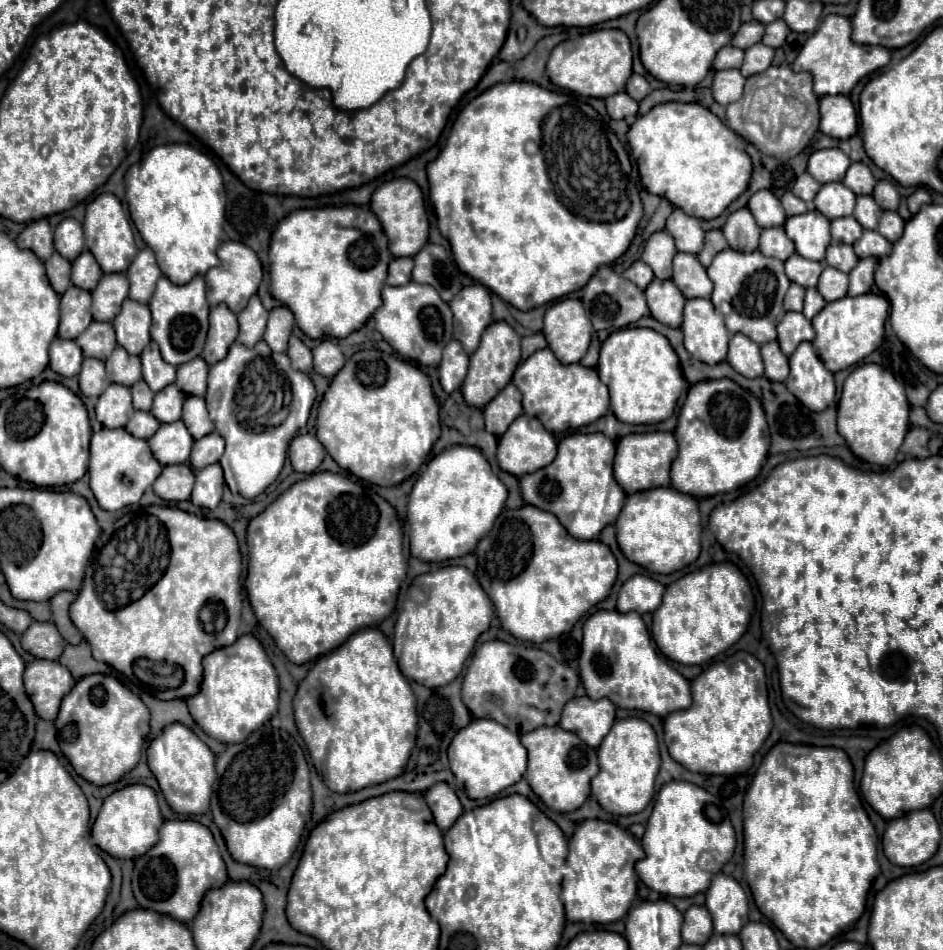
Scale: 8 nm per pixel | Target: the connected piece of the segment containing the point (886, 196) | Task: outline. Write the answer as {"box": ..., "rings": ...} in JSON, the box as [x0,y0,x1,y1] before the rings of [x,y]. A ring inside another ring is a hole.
{"box":[873,180,899,210],"rings":[[[889,180],[877,182],[877,186],[873,190],[873,198],[883,210],[897,210],[897,206],[899,206],[899,192],[897,192],[895,184],[891,184]]]}

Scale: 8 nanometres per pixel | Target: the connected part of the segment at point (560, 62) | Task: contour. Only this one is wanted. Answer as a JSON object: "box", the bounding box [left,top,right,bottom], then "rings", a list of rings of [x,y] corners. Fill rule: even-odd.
{"box":[547,30,633,98],"rings":[[[593,30],[557,44],[547,60],[547,76],[559,88],[577,92],[581,96],[607,98],[625,90],[625,82],[633,73],[632,62],[631,44],[623,30]]]}

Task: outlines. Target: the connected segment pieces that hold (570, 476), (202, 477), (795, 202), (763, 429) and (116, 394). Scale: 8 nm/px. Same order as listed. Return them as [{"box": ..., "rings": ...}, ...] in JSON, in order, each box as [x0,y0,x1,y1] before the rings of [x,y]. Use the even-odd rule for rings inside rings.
[{"box":[519,432,625,540],"rings":[[[601,432],[565,436],[549,466],[519,478],[523,500],[553,512],[573,538],[593,540],[605,526],[617,520],[625,500],[623,488],[613,480],[613,458],[615,442]]]},{"box":[191,464,223,510],"rings":[[[209,464],[203,470],[195,472],[197,480],[191,492],[191,502],[199,508],[207,508],[213,510],[217,508],[217,504],[221,502],[221,494],[223,494],[223,468],[219,464]]]},{"box":[781,192,809,216],"rings":[[[785,192],[785,194],[781,196],[781,204],[783,204],[783,208],[785,208],[787,216],[803,214],[803,212],[807,212],[807,210],[809,210],[809,204],[805,204],[801,198],[793,196],[793,192]]]},{"box":[670,378,769,498],"rings":[[[729,378],[697,382],[689,388],[675,428],[679,456],[673,460],[670,485],[693,498],[707,498],[751,482],[769,452],[769,426],[761,402]]]},{"box":[97,384,135,428],"rings":[[[109,384],[97,402],[97,420],[105,428],[123,428],[129,416],[135,412],[129,396],[129,388],[123,384]]]}]

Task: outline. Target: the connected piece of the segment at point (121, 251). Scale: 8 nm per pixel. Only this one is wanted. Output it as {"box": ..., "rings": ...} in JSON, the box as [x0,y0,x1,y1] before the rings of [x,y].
{"box":[83,192,137,274],"rings":[[[103,192],[87,204],[83,230],[85,230],[85,244],[87,244],[89,252],[93,252],[95,260],[101,264],[101,270],[105,274],[125,272],[129,268],[129,264],[133,262],[133,258],[137,254],[137,246],[133,240],[133,230],[131,230],[129,218],[125,216],[121,202],[113,194]]]}

